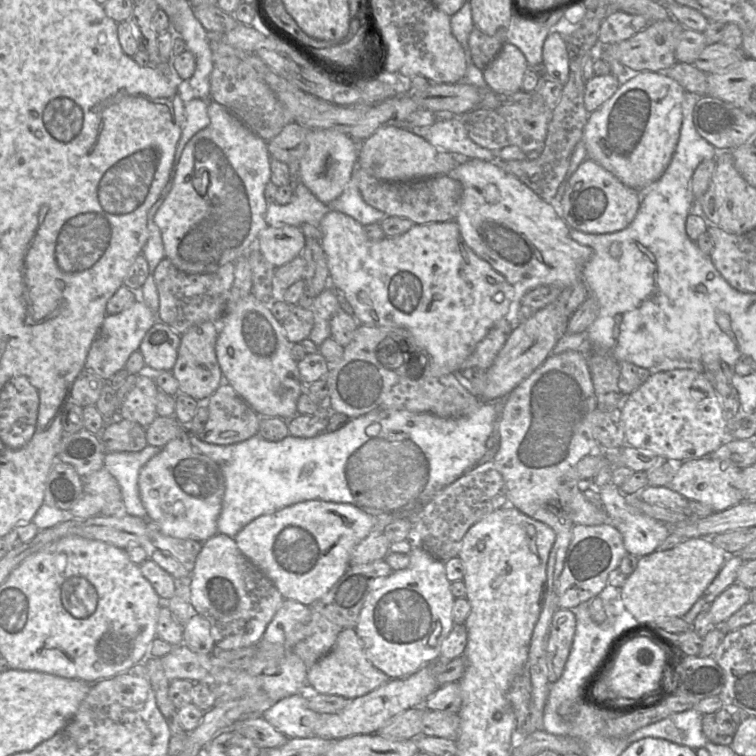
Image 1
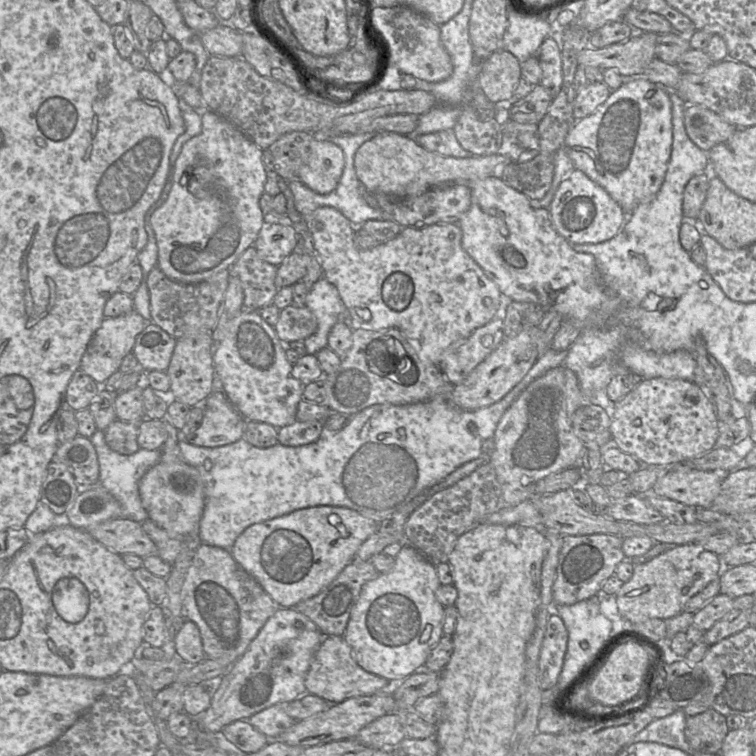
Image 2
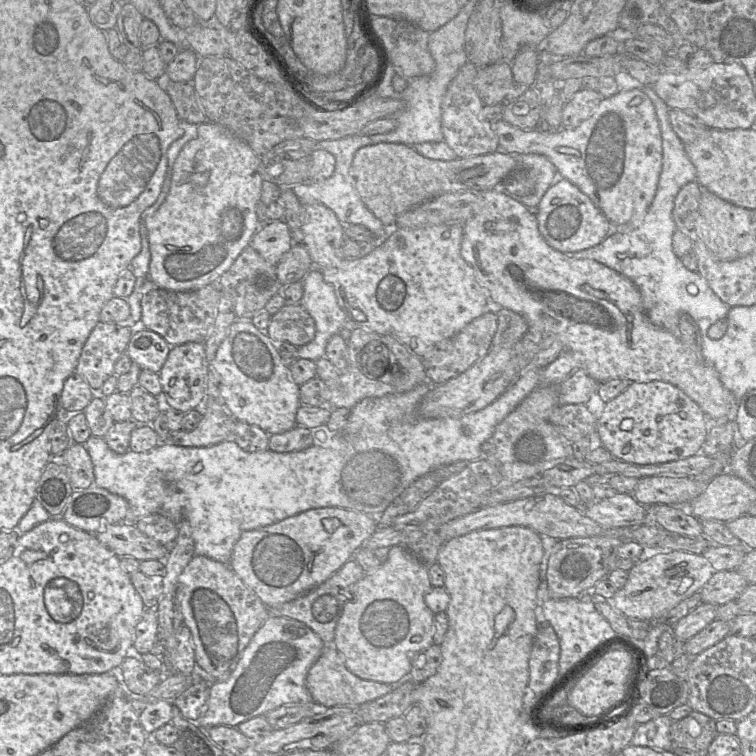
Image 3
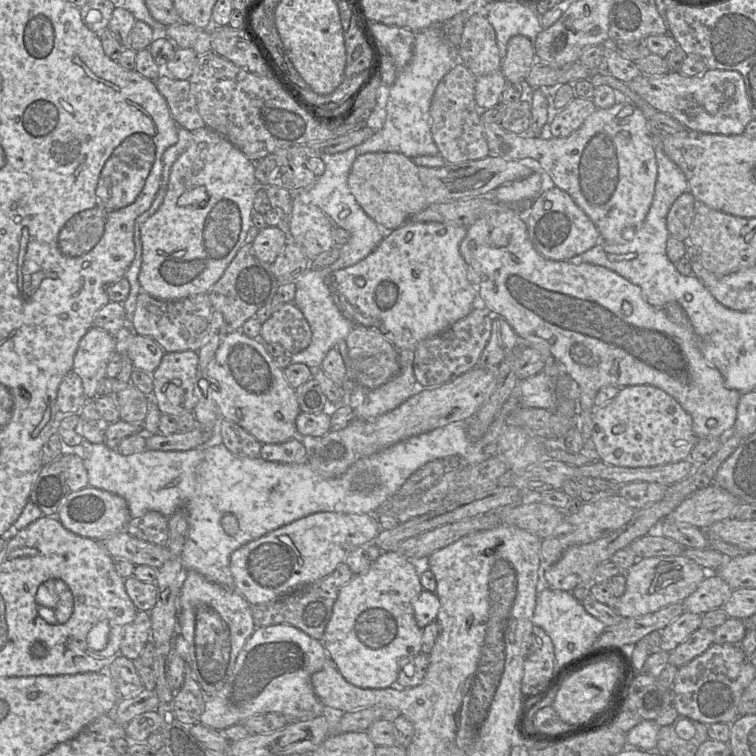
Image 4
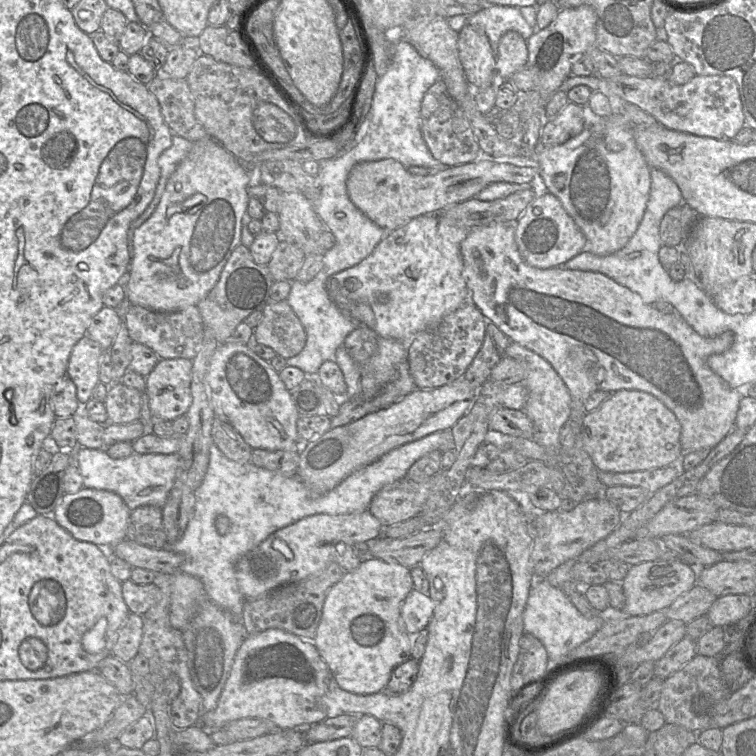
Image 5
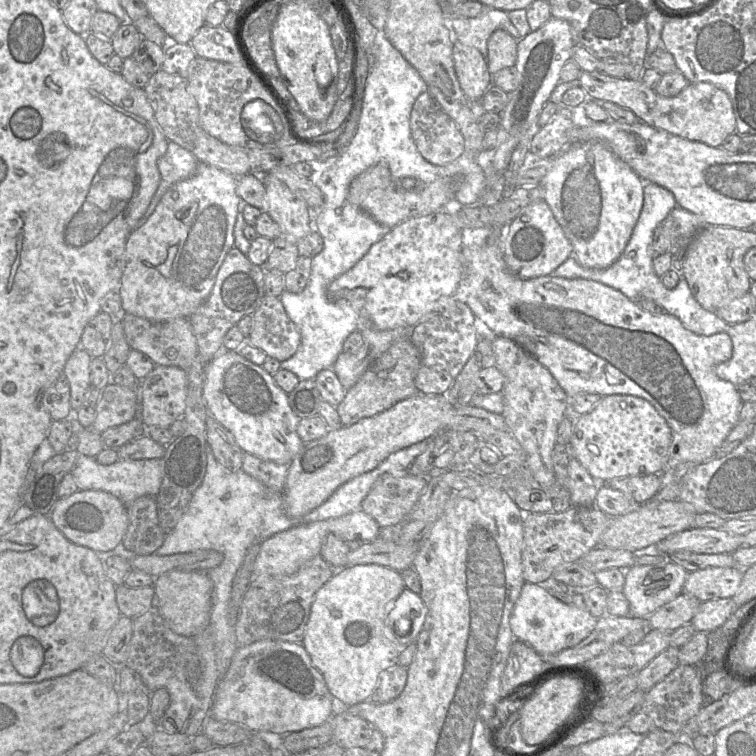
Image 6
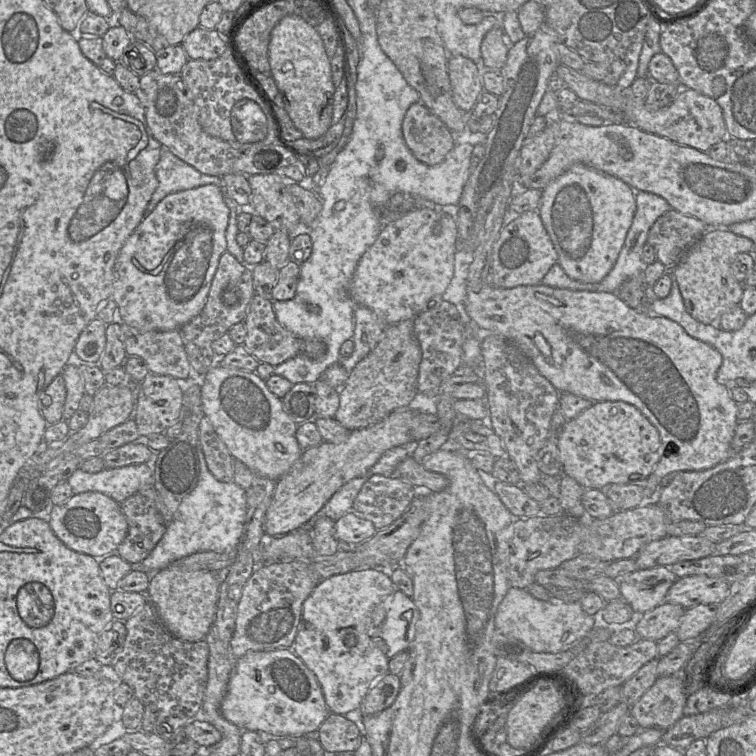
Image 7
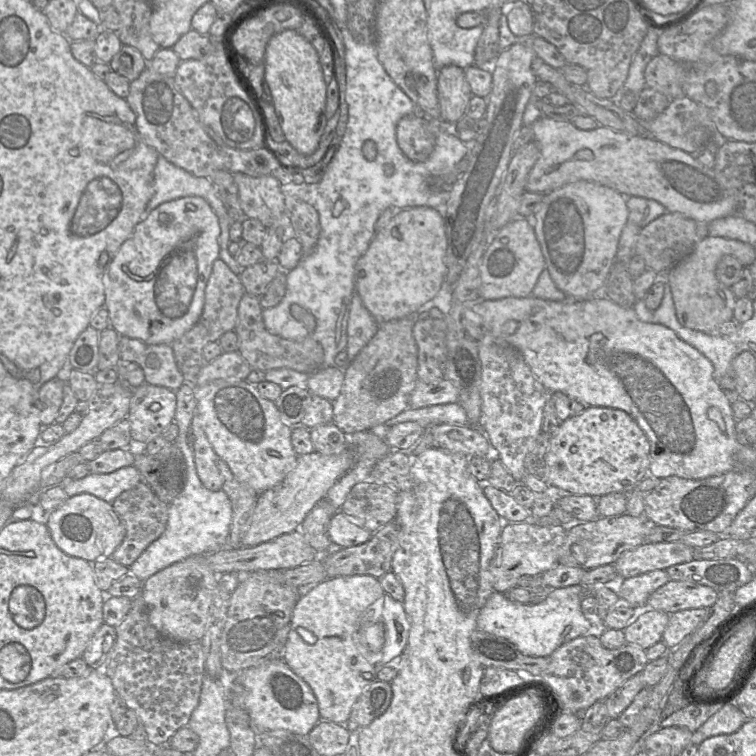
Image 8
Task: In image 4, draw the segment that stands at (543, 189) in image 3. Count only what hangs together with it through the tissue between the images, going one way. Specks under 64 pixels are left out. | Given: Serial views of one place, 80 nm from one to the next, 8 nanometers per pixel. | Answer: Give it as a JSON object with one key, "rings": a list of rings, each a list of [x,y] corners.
{"rings":[[[533,172],[529,177],[504,183],[490,192],[489,197],[505,204],[518,204],[524,200],[535,200],[542,194],[542,175]]]}

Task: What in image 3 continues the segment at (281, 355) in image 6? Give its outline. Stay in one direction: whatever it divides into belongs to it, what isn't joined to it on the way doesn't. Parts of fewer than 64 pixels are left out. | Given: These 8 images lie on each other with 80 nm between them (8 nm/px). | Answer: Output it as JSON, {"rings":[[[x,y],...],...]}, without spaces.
{"rings":[[[284,305],[272,315],[266,333],[273,342],[284,341],[299,348],[315,338],[316,325],[302,305]]]}

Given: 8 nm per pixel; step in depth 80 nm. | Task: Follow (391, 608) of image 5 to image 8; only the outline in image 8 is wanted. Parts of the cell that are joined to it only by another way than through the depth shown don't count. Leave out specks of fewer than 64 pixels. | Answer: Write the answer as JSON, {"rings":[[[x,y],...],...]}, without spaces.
{"rings":[[[354,575],[325,579],[308,589],[296,603],[282,660],[292,671],[302,678],[313,691],[320,718],[337,724],[346,724],[351,709],[362,692],[375,680],[383,666],[371,664],[361,654],[356,638],[362,637],[364,629],[375,623],[383,623],[384,590],[379,579],[370,575]]]}

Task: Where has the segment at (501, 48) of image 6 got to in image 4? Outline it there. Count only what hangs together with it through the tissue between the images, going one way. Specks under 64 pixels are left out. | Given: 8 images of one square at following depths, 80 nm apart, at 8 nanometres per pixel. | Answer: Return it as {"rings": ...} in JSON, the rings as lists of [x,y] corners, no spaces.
{"rings":[[[522,35],[512,36],[507,43],[507,51],[501,62],[501,71],[510,83],[521,83],[537,61],[534,44]]]}

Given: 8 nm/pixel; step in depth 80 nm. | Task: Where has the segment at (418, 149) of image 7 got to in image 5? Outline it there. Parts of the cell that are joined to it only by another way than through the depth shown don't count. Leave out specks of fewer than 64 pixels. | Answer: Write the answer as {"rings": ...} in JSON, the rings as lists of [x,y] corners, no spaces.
{"rings":[[[438,79],[424,94],[421,103],[421,132],[432,156],[443,165],[470,163],[479,159],[482,151],[469,121],[449,95],[442,79]]]}

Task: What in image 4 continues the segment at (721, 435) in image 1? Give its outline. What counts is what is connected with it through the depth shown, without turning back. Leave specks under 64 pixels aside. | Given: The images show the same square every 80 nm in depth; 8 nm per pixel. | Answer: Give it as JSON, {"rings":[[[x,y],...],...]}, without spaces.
{"rings":[[[629,385],[620,388],[608,403],[592,412],[592,441],[600,461],[621,467],[648,467],[688,459],[698,442],[691,415],[667,392],[653,385]]]}

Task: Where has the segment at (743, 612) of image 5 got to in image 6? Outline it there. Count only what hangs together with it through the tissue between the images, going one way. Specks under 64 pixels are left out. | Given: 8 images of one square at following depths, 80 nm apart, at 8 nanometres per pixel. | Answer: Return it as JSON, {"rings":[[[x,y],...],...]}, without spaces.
{"rings":[[[732,598],[702,602],[690,623],[696,632],[713,631],[722,626],[737,608]]]}

